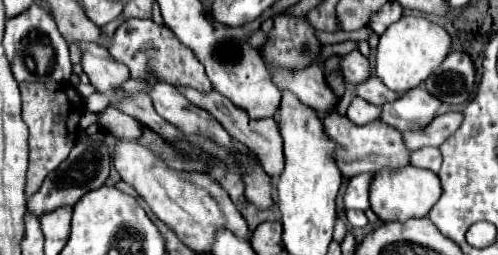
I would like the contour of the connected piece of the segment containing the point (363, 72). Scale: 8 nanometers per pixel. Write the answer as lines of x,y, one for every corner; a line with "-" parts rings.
352,51
352,53
344,55
342,71
344,71
346,83
360,85
360,83
364,83
364,79
370,77
370,63
360,51

